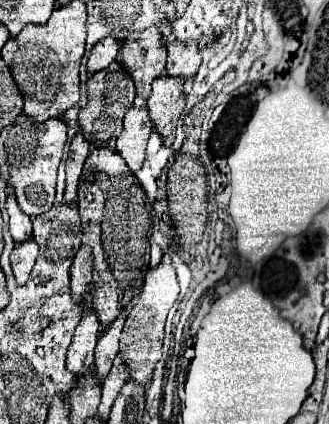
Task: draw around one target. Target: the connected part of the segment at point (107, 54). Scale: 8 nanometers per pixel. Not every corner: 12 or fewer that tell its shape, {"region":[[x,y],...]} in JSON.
{"region":[[102,38],[90,52],[88,74],[114,62],[120,44]]}

